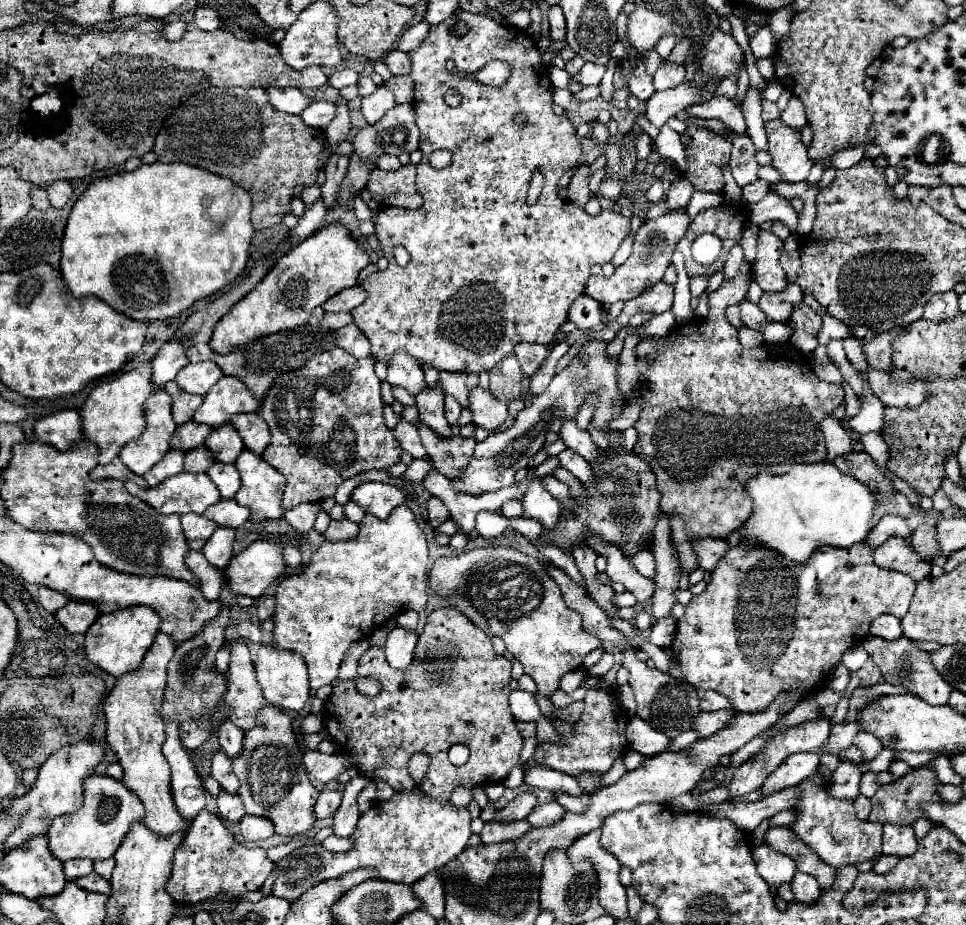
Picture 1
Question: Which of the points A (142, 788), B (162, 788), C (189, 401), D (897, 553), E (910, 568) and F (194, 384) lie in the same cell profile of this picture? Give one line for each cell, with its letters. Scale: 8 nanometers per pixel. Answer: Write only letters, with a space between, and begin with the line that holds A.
A B
C
D E
F

